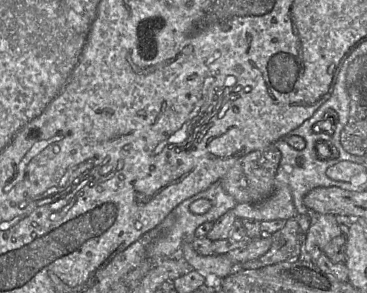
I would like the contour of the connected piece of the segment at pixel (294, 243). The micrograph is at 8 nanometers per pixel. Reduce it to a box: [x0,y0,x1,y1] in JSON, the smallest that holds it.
[233,213,313,272]

